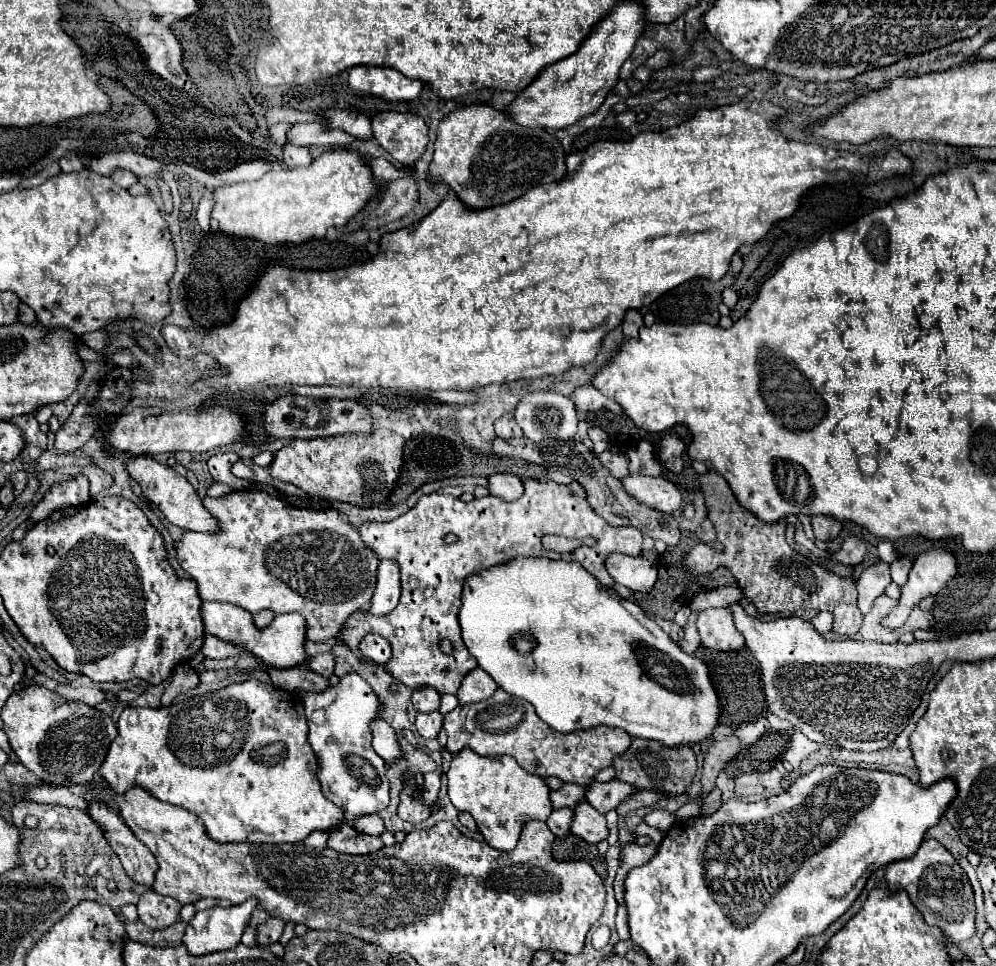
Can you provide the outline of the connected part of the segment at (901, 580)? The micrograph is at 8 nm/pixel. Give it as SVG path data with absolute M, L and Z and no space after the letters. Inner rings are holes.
M898 558L890 564L890 568L892 568L892 580L898 586L904 586L908 582L908 572L912 568L912 560L910 558Z

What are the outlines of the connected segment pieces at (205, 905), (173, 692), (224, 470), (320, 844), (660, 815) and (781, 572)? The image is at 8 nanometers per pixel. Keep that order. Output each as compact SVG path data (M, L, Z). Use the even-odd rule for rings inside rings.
M203 898L194 903L196 911L203 911L214 906L222 906L224 908L231 906L231 903L227 900L216 900L212 898Z
M180 666L176 668L174 676L172 676L172 684L166 688L166 692L162 694L160 698L160 704L162 706L168 706L180 692L184 690L190 690L199 683L198 674L194 670L182 670Z
M224 452L224 454L214 454L214 456L210 456L210 460L208 460L208 470L210 470L210 474L212 474L212 478L216 480L216 482L224 482L224 484L228 484L228 486L232 486L234 490L244 490L244 488L248 488L248 480L240 480L240 478L236 478L232 472L230 472L230 468L232 468L232 464L238 460L238 454L236 452Z
M316 830L316 832L312 832L312 834L304 840L304 844L310 846L310 848L316 848L316 850L322 850L322 848L326 848L326 840L328 840L328 832Z
M650 810L646 816L644 816L644 822L658 828L660 832L668 832L670 826L674 824L676 816L672 812L666 812L666 810Z
M714 470L700 476L700 490L706 498L708 518L716 528L716 538L724 546L724 554L710 544L698 544L684 558L684 566L688 570L694 570L696 574L710 574L722 563L736 576L744 596L758 608L758 612L778 614L802 608L828 610L834 614L834 634L854 636L860 630L860 610L856 606L858 592L854 580L830 572L826 566L816 564L810 554L804 554L796 546L788 544L786 518L782 518L776 526L754 518L754 514L736 504L728 482Z

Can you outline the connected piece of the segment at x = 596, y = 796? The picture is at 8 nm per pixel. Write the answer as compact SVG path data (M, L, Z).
M616 778L602 784L602 782L592 782L588 788L588 802L600 812L606 814L614 810L626 796L634 794L636 790L632 786L626 786L624 782L618 782Z

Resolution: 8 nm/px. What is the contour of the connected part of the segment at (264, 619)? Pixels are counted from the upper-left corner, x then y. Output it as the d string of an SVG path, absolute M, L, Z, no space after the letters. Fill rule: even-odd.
M260 610L260 612L256 612L252 618L254 618L254 624L256 624L256 628L266 628L272 620L274 620L274 612L272 610Z

